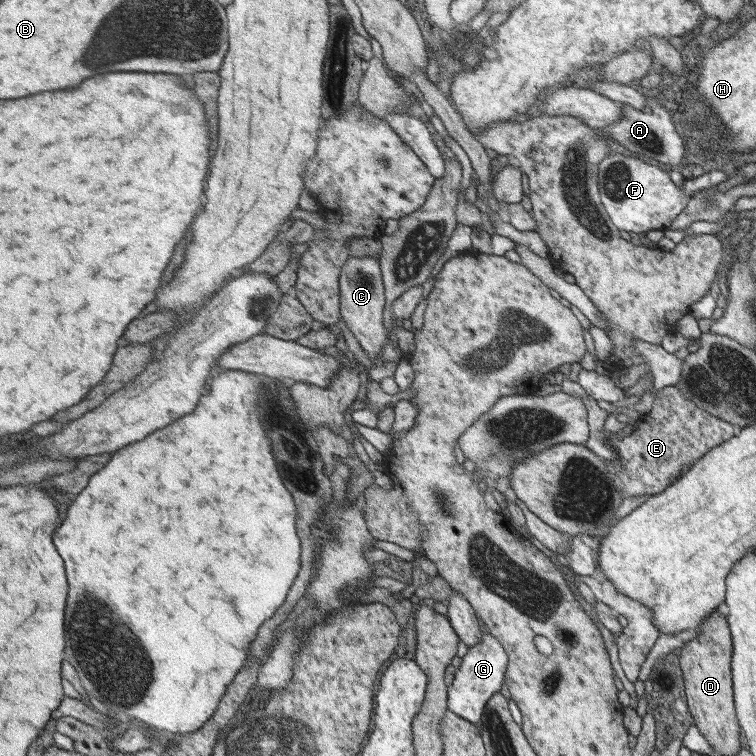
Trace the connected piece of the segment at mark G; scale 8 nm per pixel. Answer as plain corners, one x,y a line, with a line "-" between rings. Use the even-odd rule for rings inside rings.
481,633
481,639
475,645
467,647
467,654
461,658
461,664
453,675
451,685
446,687
447,709
470,723
479,723
488,701
504,682
507,665
508,656
503,645
489,633

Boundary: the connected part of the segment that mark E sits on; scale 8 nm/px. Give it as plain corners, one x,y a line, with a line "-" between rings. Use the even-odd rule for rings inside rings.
564,376
559,388
561,392
583,400
585,410
589,414
589,438
582,445
585,448
593,448
593,452
597,452
597,456
601,456
600,458
606,462
613,462
613,467
609,468
617,477
617,485
623,485
627,497
654,495
665,490
665,487
680,475
683,466
690,465
707,451
713,450
713,447
733,438
736,434
735,426
728,421
711,416
704,409
697,408
679,388
667,385
654,391
651,409
642,414
635,430
628,437
617,440
603,427
608,413
599,408
596,400
577,382

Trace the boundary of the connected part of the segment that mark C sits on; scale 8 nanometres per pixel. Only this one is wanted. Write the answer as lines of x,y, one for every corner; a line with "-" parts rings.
349,257
341,267
341,320
344,320
349,332
353,334
367,358
376,367
381,364
377,354
389,337
389,332
383,325
384,288
381,282
381,268
377,259

